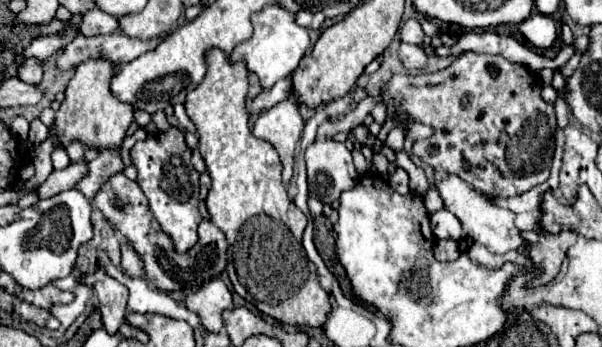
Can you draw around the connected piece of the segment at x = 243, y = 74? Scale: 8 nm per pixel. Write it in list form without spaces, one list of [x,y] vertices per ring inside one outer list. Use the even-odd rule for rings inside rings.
[[[212,47],[206,53],[206,75],[202,83],[186,95],[186,113],[198,129],[198,151],[206,161],[212,177],[212,187],[206,197],[206,207],[212,223],[224,231],[228,239],[228,277],[240,297],[252,303],[260,313],[270,315],[286,325],[322,327],[330,313],[330,297],[320,287],[316,267],[308,261],[302,249],[302,233],[306,227],[306,215],[288,199],[286,187],[280,181],[282,163],[276,149],[256,139],[248,127],[246,111],[248,93],[248,69],[244,61],[230,61],[230,55]]]

